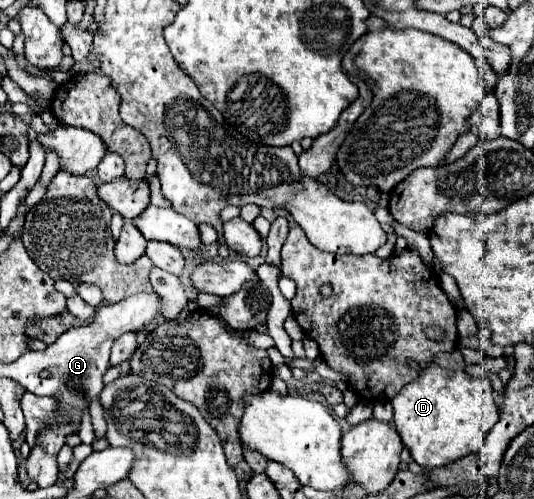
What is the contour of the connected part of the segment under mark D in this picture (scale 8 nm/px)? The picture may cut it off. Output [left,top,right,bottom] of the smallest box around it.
[391,364,499,470]

